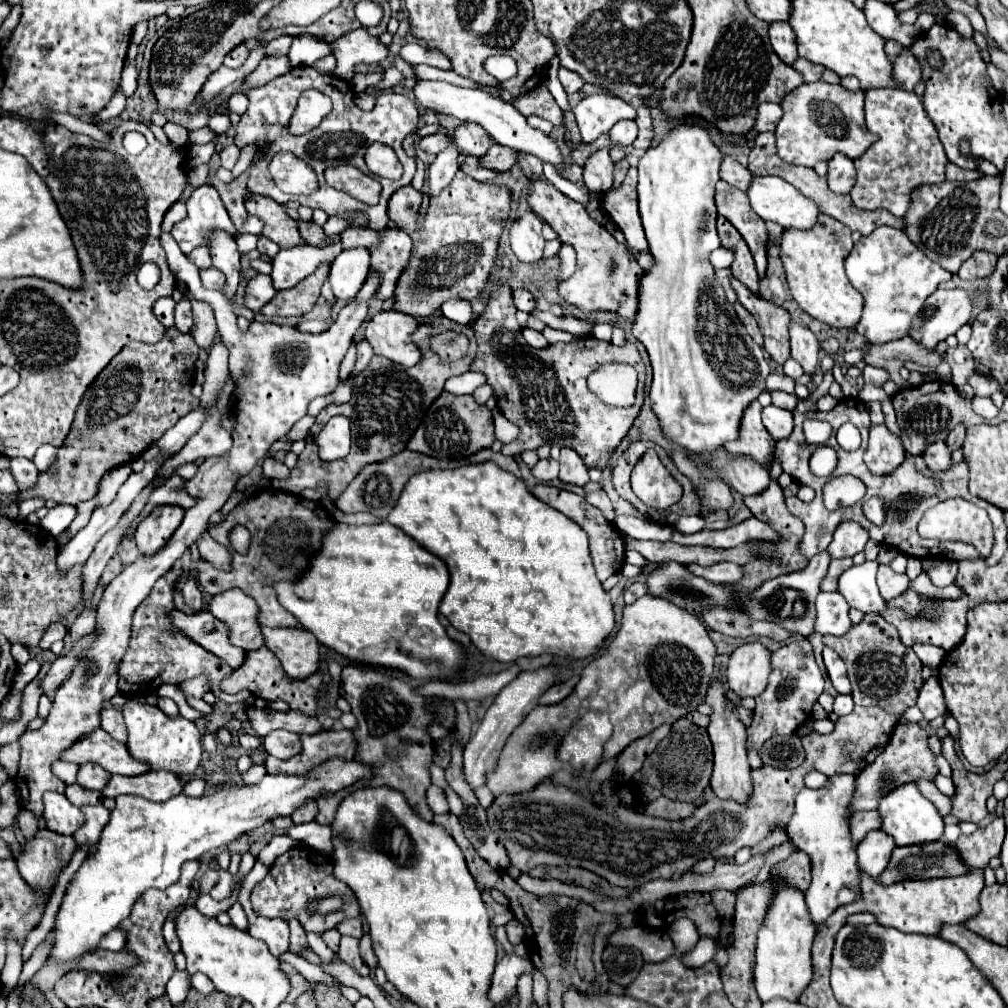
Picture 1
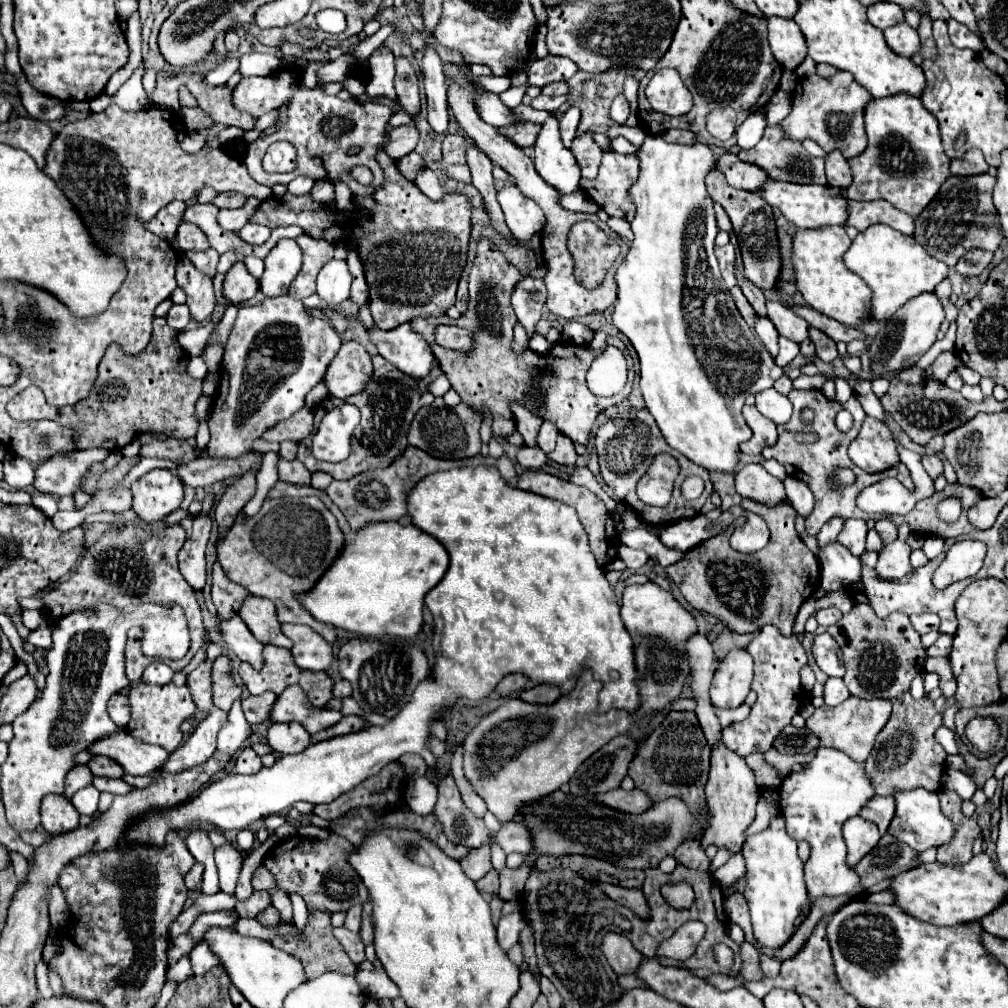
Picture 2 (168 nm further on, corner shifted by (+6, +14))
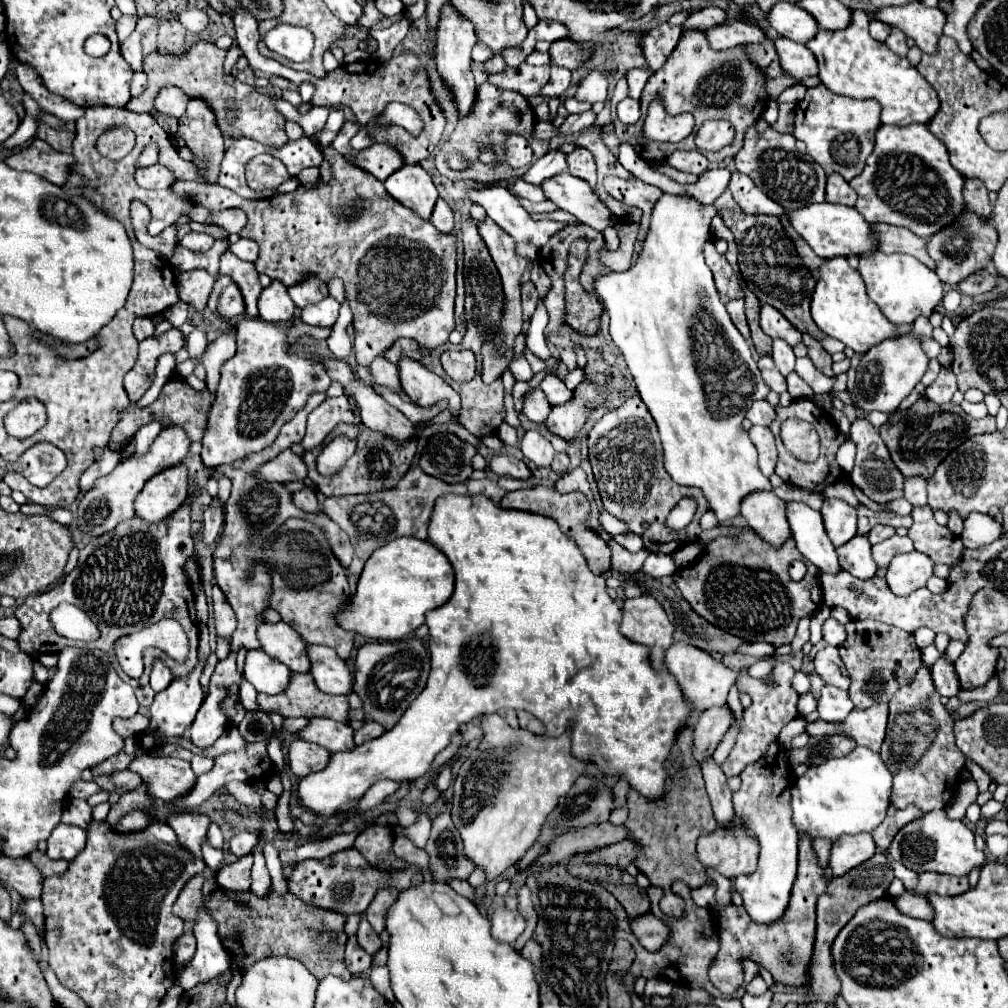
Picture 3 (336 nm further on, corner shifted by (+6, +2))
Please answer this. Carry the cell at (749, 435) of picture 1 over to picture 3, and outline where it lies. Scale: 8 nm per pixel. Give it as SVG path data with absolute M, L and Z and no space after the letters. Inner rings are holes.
M752 426L750 428L750 440L760 454L760 460L758 460L760 470L764 472L764 476L770 476L774 472L774 466L778 460L778 452L776 452L776 444L774 444L774 436L772 436L770 428Z

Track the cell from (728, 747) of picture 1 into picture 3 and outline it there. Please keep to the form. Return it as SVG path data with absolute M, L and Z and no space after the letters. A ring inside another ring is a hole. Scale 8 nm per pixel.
M736 820L732 830L716 828L712 834L700 836L696 850L704 868L712 868L730 880L756 870L758 848L744 832L740 820Z

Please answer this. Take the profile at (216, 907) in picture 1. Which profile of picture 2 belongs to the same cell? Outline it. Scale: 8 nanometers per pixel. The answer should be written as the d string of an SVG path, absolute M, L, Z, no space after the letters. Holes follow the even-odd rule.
M182 956L174 966L168 968L168 980L176 980L176 982L182 982L186 980L188 976L192 976L192 968L190 968L190 956Z

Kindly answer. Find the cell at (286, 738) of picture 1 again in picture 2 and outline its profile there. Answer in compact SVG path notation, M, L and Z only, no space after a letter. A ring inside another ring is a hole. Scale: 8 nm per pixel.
M274 722L268 728L268 746L282 754L296 754L310 746L310 734L296 722Z

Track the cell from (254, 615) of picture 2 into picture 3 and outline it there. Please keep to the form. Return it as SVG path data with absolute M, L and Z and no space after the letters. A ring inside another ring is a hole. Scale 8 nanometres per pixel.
M262 622L258 626L258 638L260 638L262 650L272 658L282 660L292 672L310 670L308 644L286 622L278 622L278 624Z

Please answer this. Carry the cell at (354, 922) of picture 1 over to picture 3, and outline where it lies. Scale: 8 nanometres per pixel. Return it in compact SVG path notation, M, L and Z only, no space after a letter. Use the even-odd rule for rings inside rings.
M362 914L360 930L358 930L358 944L360 944L370 956L374 956L374 954L382 948L382 940L380 940L380 936L372 930L372 926L368 924L368 920L366 920L364 914Z

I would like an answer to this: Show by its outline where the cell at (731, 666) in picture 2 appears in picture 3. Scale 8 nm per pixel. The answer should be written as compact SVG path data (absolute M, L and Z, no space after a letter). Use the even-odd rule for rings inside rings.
M718 706L718 708L708 708L700 714L698 722L692 726L692 756L698 766L702 766L708 756L714 754L716 746L728 732L732 722L732 714L728 706Z

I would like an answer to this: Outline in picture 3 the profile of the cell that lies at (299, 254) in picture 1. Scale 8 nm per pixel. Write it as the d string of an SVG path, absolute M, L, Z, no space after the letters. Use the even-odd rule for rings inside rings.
M274 280L268 288L262 290L260 300L258 300L258 310L260 318L266 322L290 322L294 314L294 302L288 296L288 288Z

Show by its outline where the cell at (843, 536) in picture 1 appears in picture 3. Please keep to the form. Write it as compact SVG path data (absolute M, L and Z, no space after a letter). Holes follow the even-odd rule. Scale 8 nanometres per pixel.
M854 536L850 542L836 548L840 568L860 580L870 580L876 574L876 562L870 554L868 536Z

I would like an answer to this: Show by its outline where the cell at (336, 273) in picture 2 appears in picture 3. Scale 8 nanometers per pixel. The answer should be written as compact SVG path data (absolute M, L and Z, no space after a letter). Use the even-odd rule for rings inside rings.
M328 296L318 304L302 308L302 322L308 326L332 328L338 318L338 310L340 310L340 304L332 296Z

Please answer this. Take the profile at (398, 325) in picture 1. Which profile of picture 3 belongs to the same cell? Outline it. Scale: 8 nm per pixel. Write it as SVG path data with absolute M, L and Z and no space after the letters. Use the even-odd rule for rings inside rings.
M402 358L398 364L400 370L400 382L404 392L410 396L410 400L418 406L432 408L440 400L446 400L446 410L452 414L454 422L458 420L460 412L460 396L434 372L428 372L420 362L414 362L410 358Z

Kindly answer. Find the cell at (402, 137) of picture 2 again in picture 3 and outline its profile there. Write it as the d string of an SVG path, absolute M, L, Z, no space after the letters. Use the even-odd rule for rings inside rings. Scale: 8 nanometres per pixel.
M372 144L366 150L360 150L354 154L354 166L360 170L366 170L378 180L386 180L392 172L396 172L404 162L400 160L400 154L392 146L384 144Z

